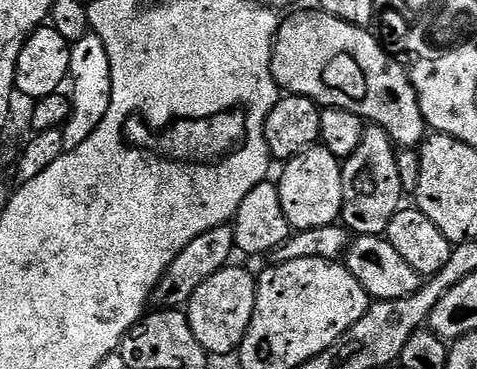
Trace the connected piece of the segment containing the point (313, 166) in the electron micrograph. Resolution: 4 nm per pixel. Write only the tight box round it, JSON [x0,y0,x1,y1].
[277,144,343,231]

